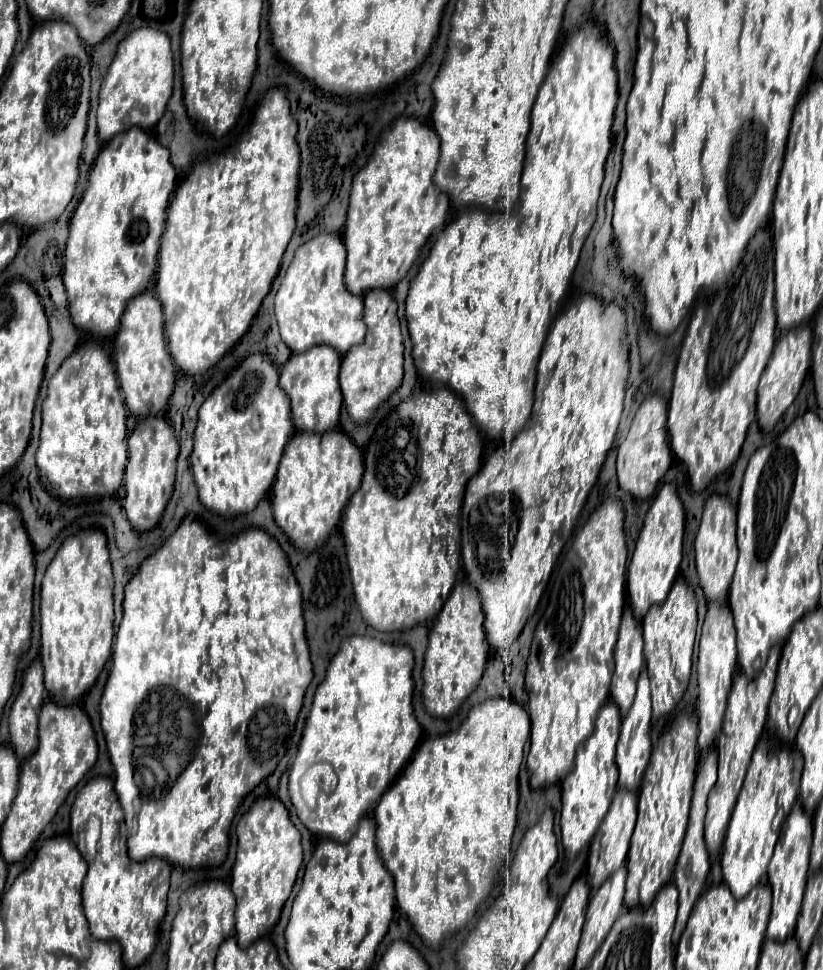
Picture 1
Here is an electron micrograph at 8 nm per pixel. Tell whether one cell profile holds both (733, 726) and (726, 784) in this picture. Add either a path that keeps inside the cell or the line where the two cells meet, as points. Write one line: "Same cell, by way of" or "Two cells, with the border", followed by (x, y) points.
Same cell, by way of (737, 737), (726, 756), (725, 779)

